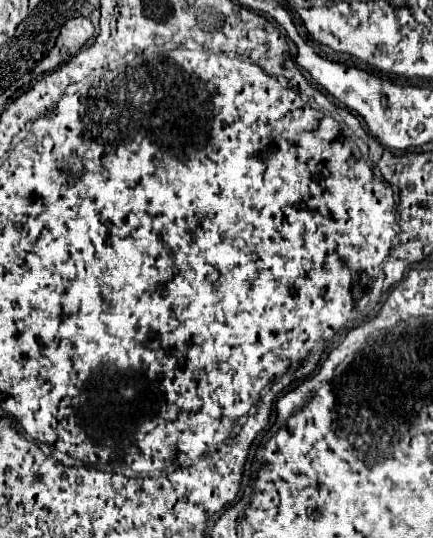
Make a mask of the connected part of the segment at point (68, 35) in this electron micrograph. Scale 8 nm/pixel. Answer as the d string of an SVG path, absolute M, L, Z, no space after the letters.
M88 18L68 20L60 30L54 48L38 64L38 74L50 72L50 70L58 68L62 62L70 60L92 36L94 36L94 26L92 26L92 22Z

